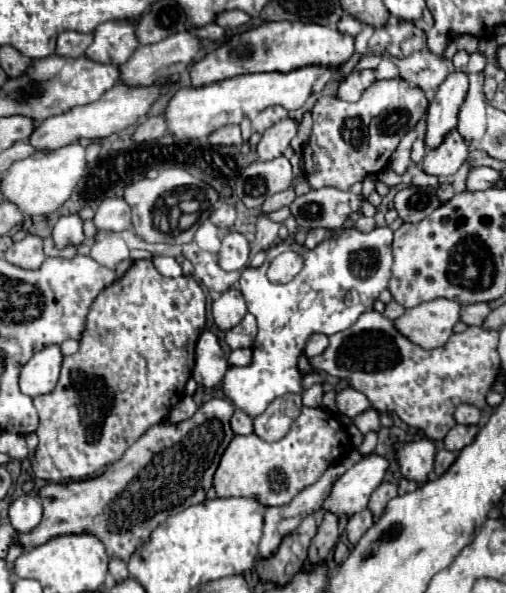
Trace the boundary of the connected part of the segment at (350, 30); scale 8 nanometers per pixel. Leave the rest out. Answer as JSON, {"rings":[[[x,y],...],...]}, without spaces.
{"rings":[[[343,16],[339,20],[339,30],[347,32],[351,36],[357,36],[361,32],[361,28],[363,28],[363,24],[359,24],[359,20],[355,20],[355,16]]]}

